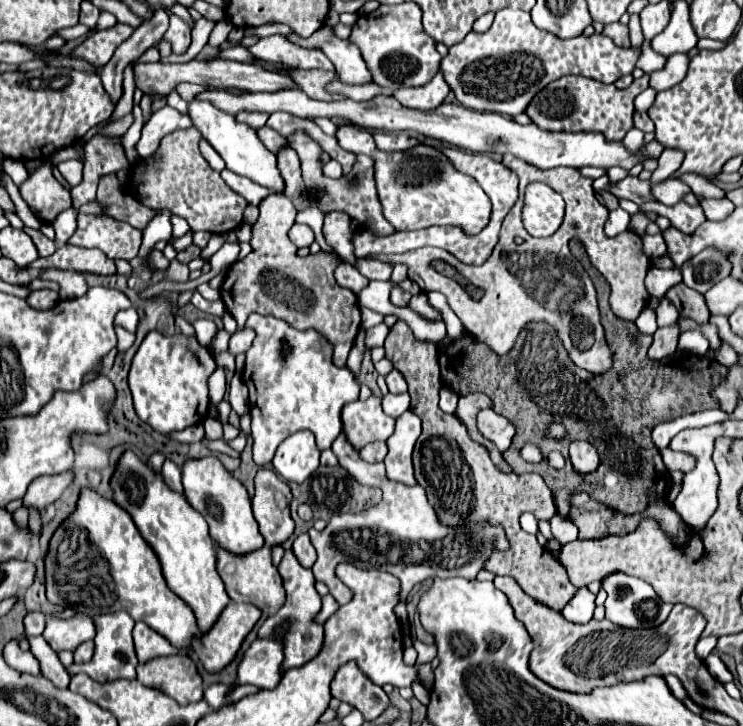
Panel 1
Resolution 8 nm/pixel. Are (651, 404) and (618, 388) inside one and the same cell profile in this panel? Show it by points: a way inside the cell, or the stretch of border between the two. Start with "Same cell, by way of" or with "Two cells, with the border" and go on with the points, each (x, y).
Same cell, by way of (636, 395)

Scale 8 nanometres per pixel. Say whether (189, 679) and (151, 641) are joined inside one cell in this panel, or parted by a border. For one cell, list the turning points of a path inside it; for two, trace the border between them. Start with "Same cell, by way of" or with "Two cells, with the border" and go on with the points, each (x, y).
Two cells, with the border (139, 663), (150, 663), (150, 660), (155, 660), (161, 658), (162, 656), (173, 655), (188, 655), (189, 657), (195, 658)

